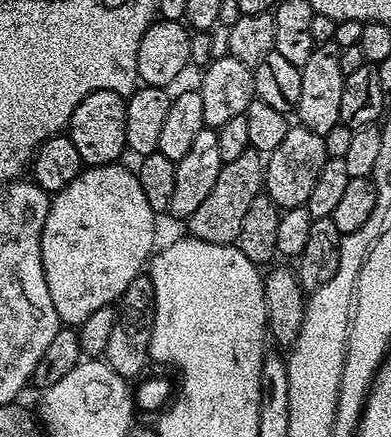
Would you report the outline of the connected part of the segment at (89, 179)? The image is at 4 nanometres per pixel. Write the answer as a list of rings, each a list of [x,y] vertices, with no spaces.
[[[123,163],[84,168],[69,187],[51,197],[49,215],[41,231],[41,259],[53,307],[57,307],[57,315],[64,326],[77,327],[89,319],[93,311],[118,302],[125,287],[144,272],[153,256],[155,221],[157,214],[149,207],[145,191],[141,191],[138,172],[131,170],[130,173]]]

